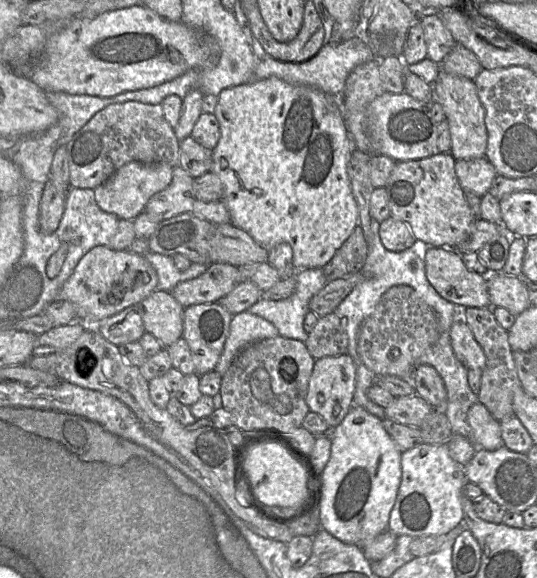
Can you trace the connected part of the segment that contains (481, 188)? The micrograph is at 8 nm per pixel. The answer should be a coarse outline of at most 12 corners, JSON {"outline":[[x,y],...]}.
{"outline":[[485,158],[460,159],[463,191],[482,197],[496,178]]}

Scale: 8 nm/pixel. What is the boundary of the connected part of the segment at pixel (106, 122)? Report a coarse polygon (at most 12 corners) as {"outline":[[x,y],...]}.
{"outline":[[161,104],[97,112],[68,142],[70,186],[130,162],[180,167]]}

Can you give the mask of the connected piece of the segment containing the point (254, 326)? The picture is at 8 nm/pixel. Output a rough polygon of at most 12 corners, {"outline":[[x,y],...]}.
{"outline":[[248,311],[233,315],[220,358],[221,377],[247,345],[279,335]]}

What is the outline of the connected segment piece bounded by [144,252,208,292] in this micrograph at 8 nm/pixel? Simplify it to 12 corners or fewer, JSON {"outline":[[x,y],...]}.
{"outline":[[147,252],[157,274],[156,290],[170,292],[197,278],[208,265],[179,271],[172,257]]}

